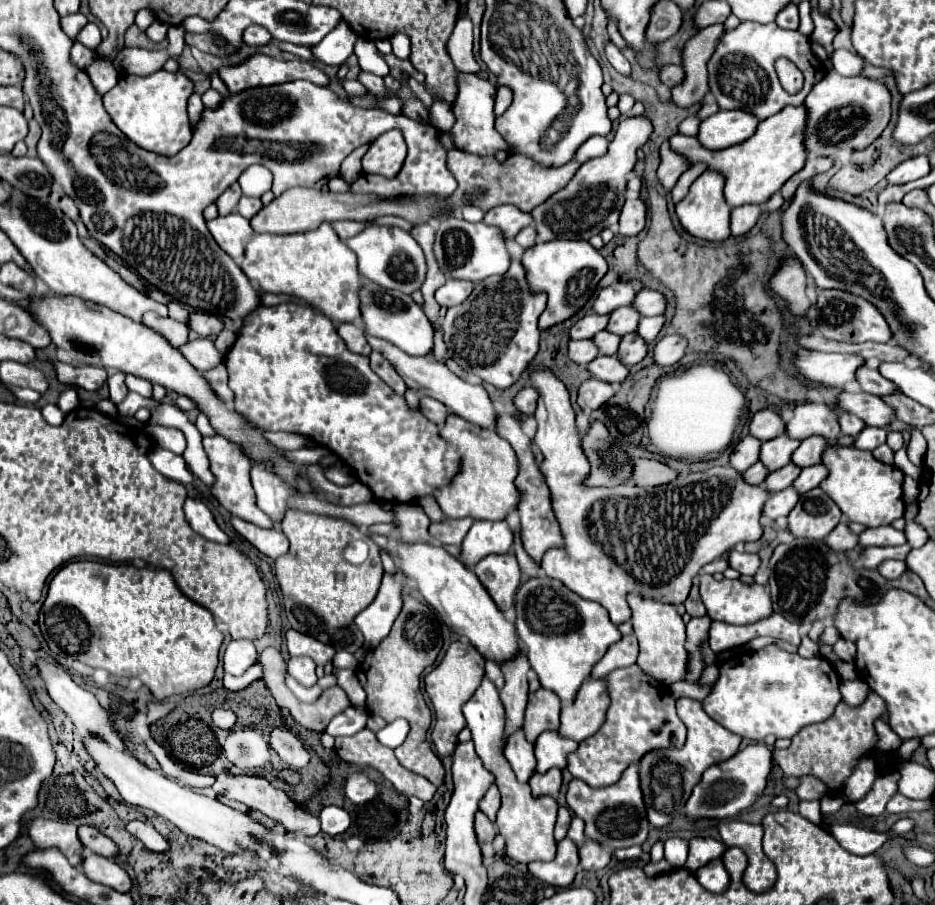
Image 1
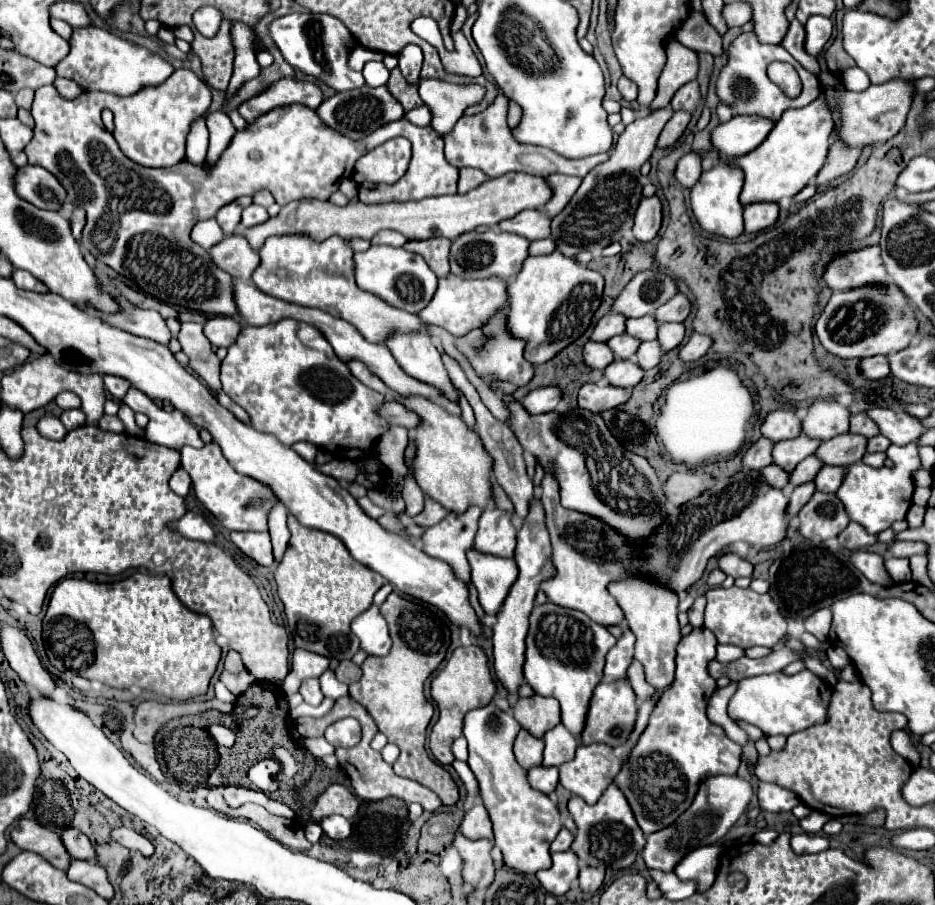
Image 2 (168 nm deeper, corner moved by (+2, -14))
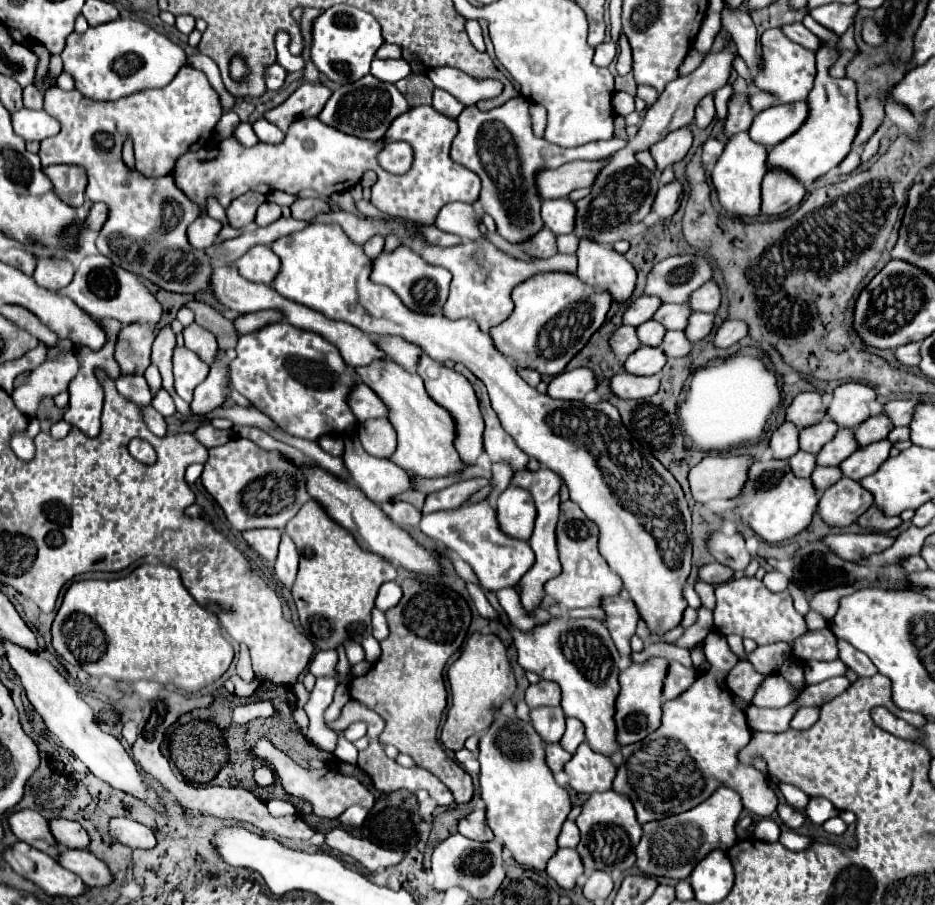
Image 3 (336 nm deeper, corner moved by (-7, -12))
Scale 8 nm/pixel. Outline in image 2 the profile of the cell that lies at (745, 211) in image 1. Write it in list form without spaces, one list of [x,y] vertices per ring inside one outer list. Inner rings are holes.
[[[756,202],[744,206],[744,232],[762,232],[778,220],[780,208],[774,202]]]

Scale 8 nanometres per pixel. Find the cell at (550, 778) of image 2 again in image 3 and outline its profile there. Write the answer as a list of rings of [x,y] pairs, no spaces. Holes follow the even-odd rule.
[[[559,744],[555,746],[545,746],[545,760],[547,760],[547,766],[553,774],[561,772],[563,766],[571,760],[571,754],[565,754],[565,750],[561,750]]]

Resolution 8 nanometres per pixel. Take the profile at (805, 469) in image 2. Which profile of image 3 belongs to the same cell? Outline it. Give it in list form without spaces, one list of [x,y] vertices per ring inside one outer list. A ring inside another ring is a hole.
[[[839,430],[837,436],[827,442],[821,452],[817,454],[817,466],[839,466],[847,456],[857,450],[853,430]]]

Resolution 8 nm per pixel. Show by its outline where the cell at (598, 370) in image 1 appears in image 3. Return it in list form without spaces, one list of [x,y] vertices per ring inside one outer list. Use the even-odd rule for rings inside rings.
[[[641,346],[639,350],[635,350],[623,364],[623,368],[633,374],[633,376],[653,376],[659,374],[661,368],[665,366],[667,358],[659,348],[649,348],[649,346]]]

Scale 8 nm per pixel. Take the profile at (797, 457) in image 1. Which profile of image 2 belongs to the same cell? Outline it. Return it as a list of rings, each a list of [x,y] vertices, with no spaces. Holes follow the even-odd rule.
[[[846,432],[832,440],[822,442],[820,448],[816,450],[816,456],[824,464],[852,466],[862,460],[862,456],[866,452],[866,444],[868,444],[868,440],[864,440],[862,436],[854,436],[852,432]]]

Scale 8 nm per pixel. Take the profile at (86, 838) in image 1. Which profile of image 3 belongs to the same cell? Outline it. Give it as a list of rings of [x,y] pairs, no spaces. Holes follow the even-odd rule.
[[[51,820],[49,822],[51,832],[55,836],[55,840],[59,842],[61,848],[77,848],[77,850],[87,850],[89,846],[89,834],[83,830],[83,826],[79,822],[73,820]]]

